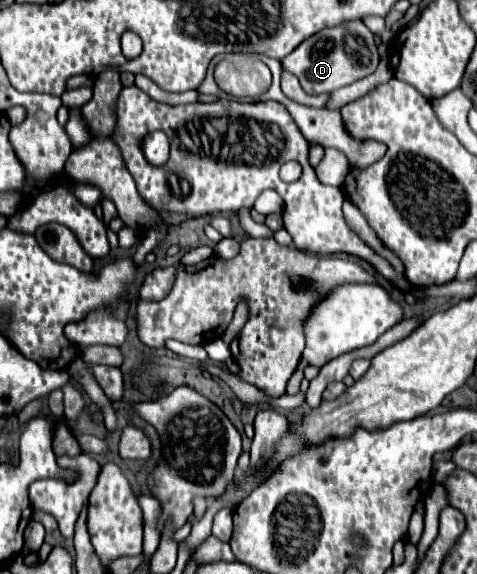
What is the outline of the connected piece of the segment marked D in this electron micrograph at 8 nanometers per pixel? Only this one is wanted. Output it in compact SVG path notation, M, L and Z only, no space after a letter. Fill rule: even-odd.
M349 22L347 26L335 26L307 38L299 48L281 60L283 68L295 74L307 94L333 92L341 86L353 84L375 72L379 64L379 52L371 30L363 22Z

